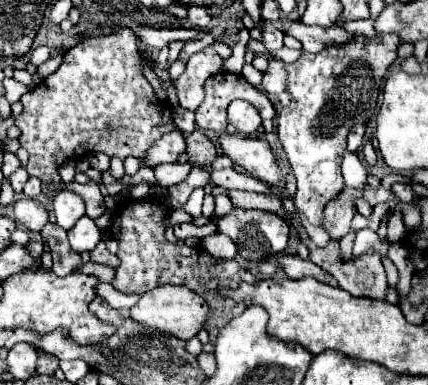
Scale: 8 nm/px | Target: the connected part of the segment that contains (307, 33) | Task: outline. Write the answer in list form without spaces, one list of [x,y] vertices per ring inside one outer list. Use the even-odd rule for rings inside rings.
[[[289,18],[281,20],[281,30],[283,34],[297,38],[303,44],[305,52],[321,52],[329,44],[341,44],[353,38],[349,32],[337,26],[331,26],[331,28],[305,26],[299,20],[289,20]]]

